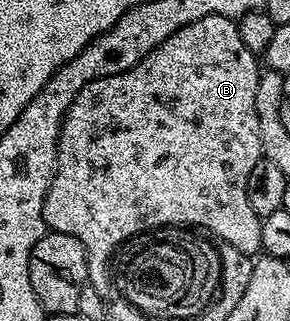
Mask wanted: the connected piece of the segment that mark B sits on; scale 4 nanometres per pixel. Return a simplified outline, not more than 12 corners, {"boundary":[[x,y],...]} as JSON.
{"boundary":[[200,18],[62,119],[42,219],[119,299],[131,236],[254,256],[259,57]]}

